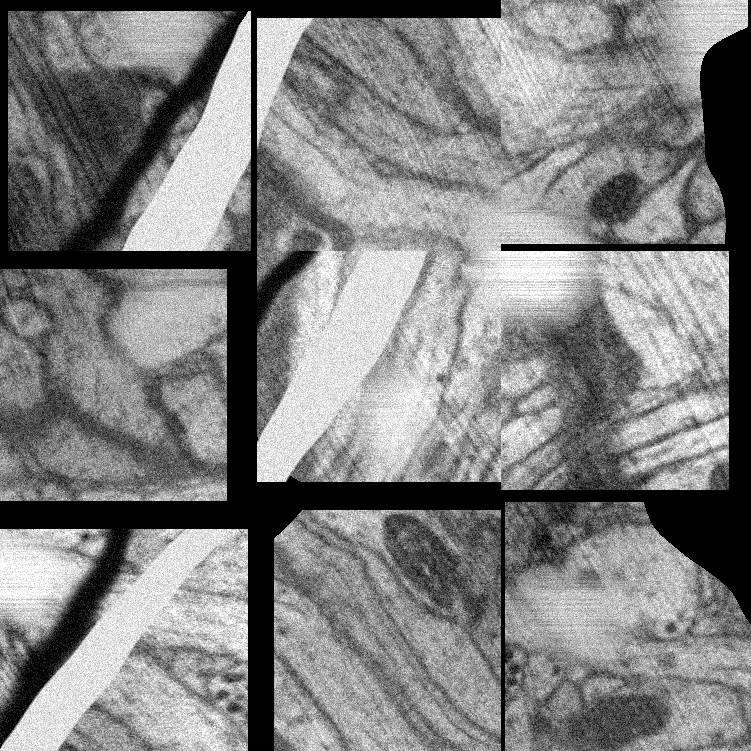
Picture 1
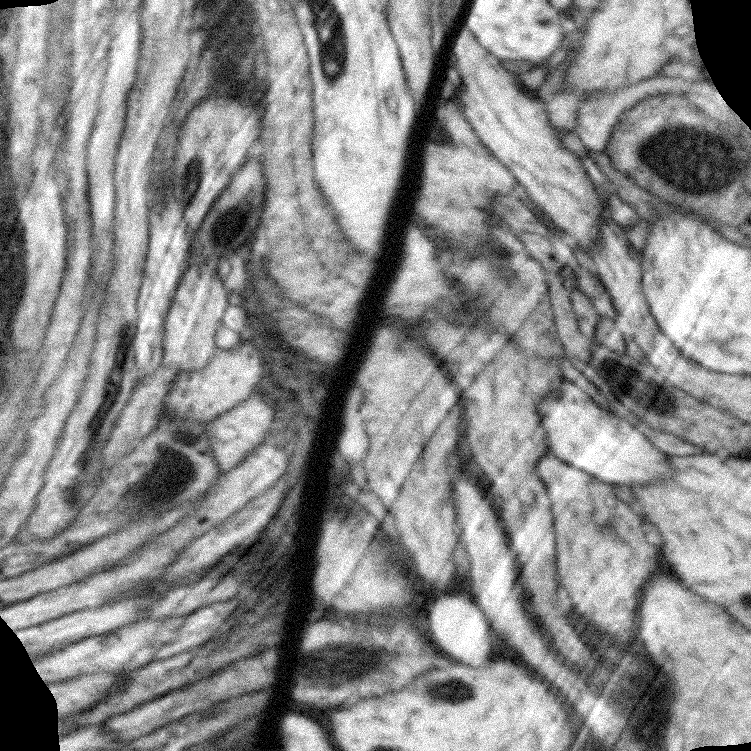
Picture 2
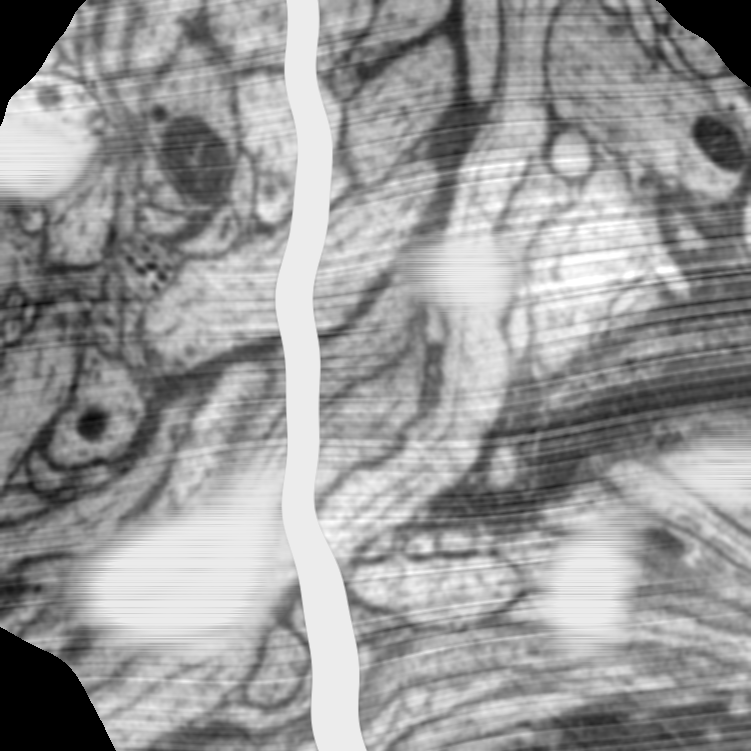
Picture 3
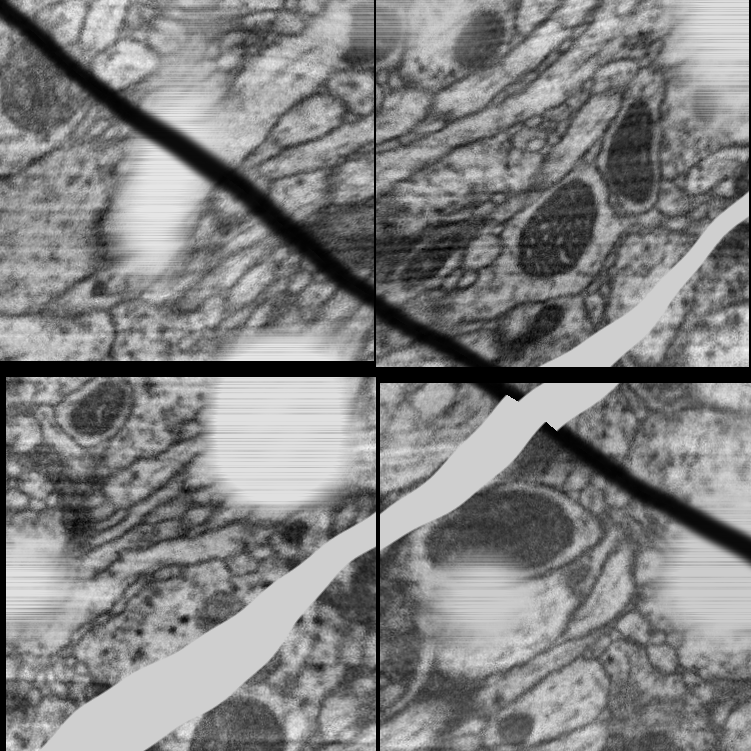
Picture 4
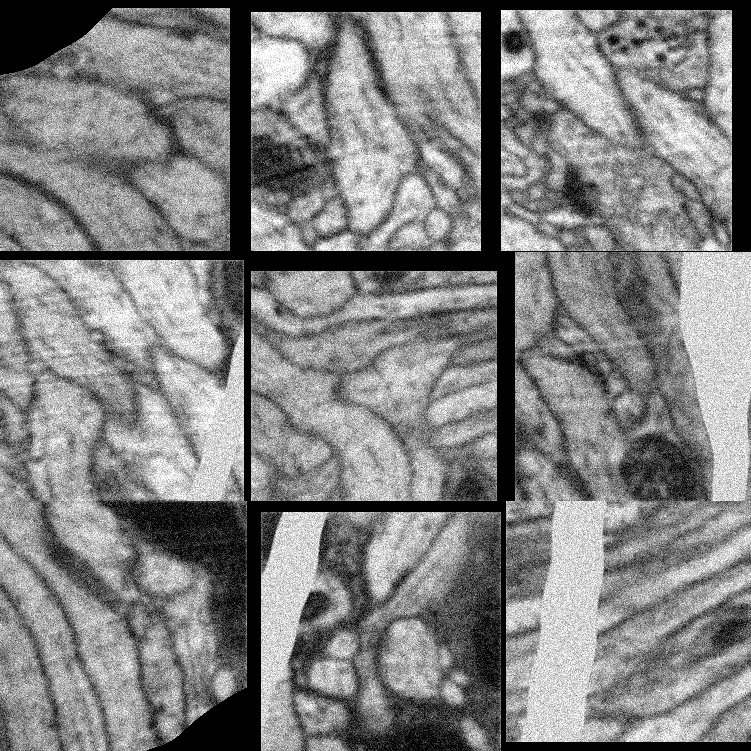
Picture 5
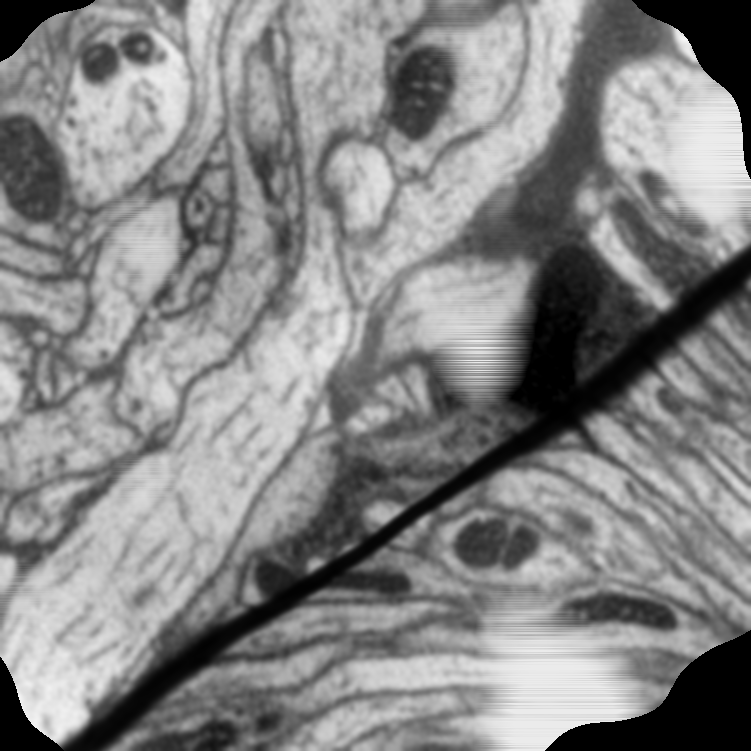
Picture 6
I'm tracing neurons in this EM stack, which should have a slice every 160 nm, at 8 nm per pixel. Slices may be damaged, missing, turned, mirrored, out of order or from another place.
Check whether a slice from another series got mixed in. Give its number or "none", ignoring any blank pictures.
4

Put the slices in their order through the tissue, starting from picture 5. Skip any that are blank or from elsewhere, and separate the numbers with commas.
5, 1, 3, 2, 6

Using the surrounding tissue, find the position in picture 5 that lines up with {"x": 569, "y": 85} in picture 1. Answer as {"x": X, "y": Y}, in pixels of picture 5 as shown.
{"x": 300, "y": 398}

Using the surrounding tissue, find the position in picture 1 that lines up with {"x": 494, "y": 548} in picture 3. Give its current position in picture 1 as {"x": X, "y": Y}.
{"x": 245, "y": 232}

